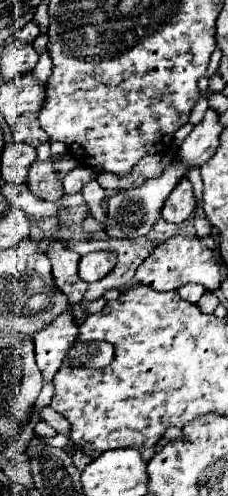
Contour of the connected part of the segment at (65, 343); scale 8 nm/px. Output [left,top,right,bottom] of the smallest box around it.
[35,310,79,382]

